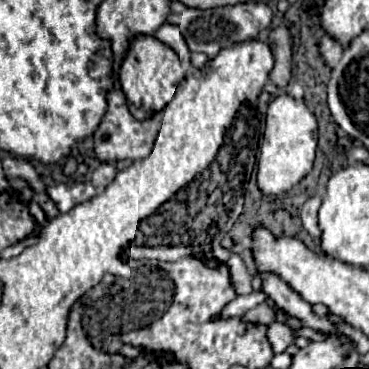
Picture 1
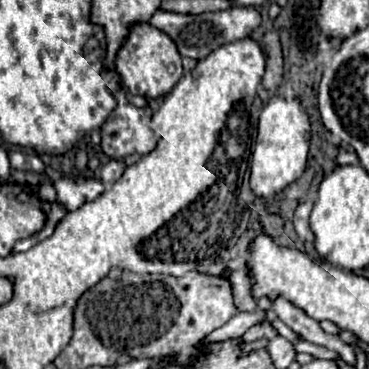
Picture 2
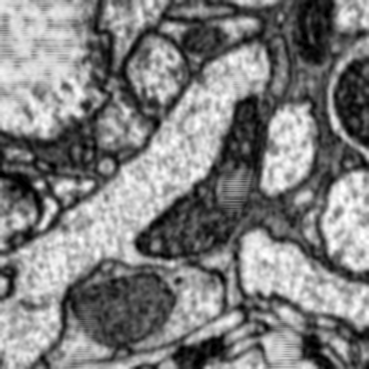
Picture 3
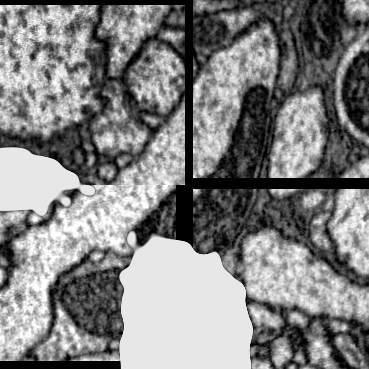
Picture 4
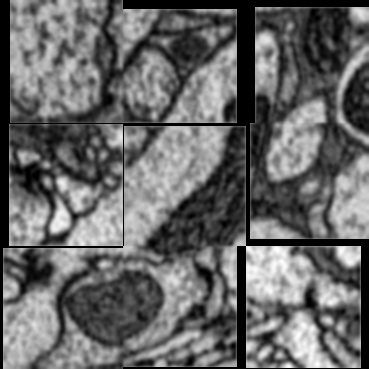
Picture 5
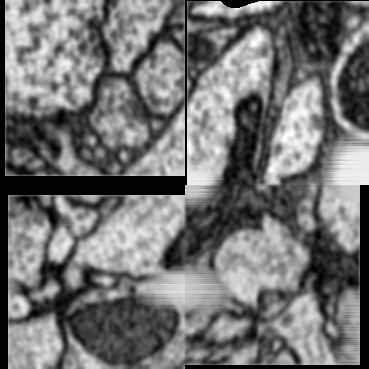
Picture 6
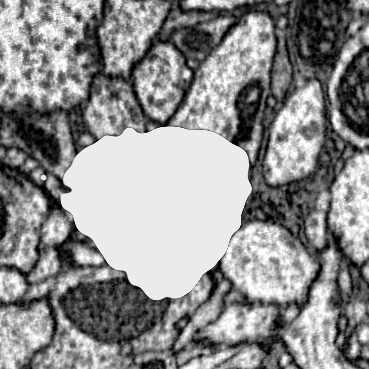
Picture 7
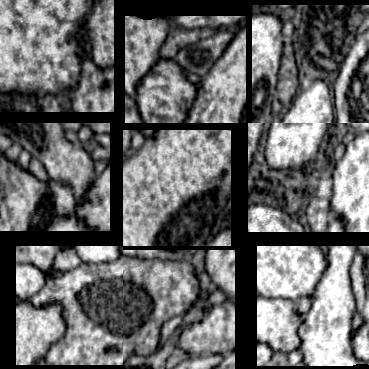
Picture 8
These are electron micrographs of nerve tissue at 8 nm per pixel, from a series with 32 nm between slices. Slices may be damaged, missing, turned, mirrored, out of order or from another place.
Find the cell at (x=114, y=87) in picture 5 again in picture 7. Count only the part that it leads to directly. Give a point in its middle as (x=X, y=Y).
(x=113, y=116)

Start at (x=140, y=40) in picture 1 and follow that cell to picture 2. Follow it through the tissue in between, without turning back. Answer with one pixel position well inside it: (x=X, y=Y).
(x=148, y=64)

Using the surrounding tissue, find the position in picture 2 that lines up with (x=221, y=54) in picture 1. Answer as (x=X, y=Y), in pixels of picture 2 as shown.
(x=212, y=58)

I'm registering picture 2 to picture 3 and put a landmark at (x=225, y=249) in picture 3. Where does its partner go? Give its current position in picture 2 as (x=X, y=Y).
(x=232, y=255)

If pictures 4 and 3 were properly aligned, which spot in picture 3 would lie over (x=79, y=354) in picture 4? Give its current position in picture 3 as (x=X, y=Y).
(x=88, y=363)

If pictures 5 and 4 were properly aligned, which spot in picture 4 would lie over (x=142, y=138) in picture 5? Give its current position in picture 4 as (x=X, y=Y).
(x=142, y=140)

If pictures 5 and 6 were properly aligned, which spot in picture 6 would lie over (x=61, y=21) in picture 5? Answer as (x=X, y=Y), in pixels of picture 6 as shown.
(x=56, y=22)

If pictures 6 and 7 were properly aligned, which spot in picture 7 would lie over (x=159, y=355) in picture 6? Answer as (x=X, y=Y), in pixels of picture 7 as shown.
(x=152, y=335)

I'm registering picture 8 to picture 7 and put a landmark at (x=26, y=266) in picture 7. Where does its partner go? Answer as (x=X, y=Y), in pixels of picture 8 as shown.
(x=42, y=261)

